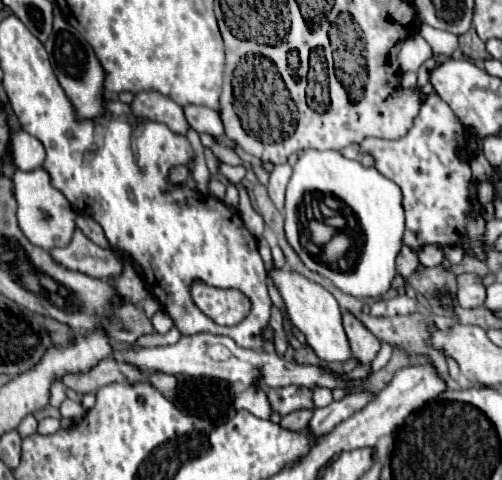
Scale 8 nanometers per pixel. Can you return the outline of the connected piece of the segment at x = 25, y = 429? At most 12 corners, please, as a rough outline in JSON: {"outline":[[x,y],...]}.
{"outline":[[33,416],[19,424],[17,432],[21,438],[37,432],[37,420]]}

